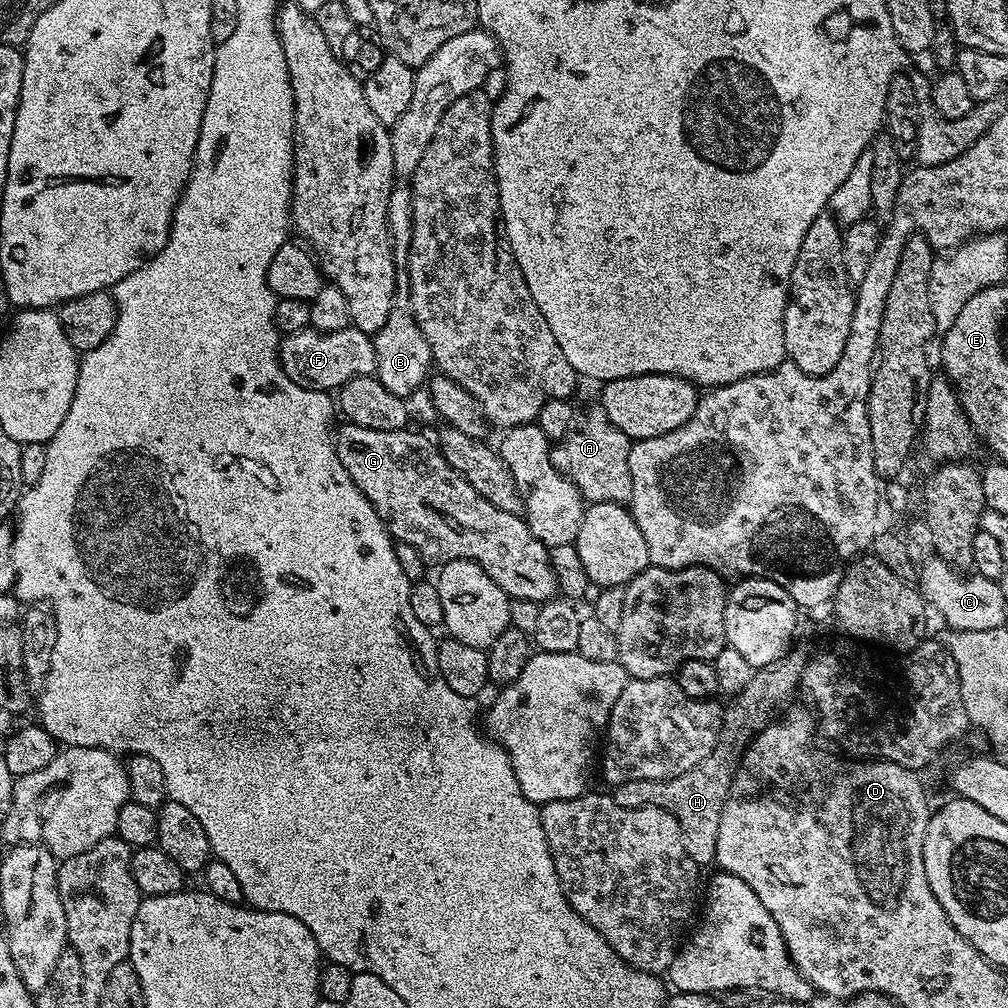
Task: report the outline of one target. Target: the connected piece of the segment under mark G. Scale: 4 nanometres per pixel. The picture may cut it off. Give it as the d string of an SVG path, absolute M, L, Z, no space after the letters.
M347 422L341 423L341 425L341 428L337 427L334 432L338 462L342 462L342 470L346 470L346 474L350 474L354 486L358 486L358 490L362 490L365 498L372 503L374 510L378 514L378 518L383 522L385 528L387 528L388 534L392 537L393 541L405 544L406 546L414 546L414 550L418 550L418 554L429 565L436 564L435 566L443 566L452 560L473 560L475 564L482 566L482 570L486 570L486 574L490 574L490 578L494 578L496 585L513 600L521 602L529 600L532 606L539 606L545 600L551 600L557 595L557 580L554 570L551 568L549 548L538 538L534 538L534 534L528 529L527 519L523 515L515 516L509 512L498 510L498 506L494 506L489 500L482 498L482 494L478 494L478 490L474 490L474 486L470 486L470 482L466 482L466 478L462 474L458 474L458 470L454 470L448 465L446 458L433 441L431 444L422 433L412 432L413 429L411 427L399 428L398 430L366 430L366 426L354 426Z

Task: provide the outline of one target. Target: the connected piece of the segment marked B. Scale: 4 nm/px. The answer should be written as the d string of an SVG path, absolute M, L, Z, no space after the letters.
M400 182L393 187L390 198L386 202L386 222L396 267L396 289L394 290L394 302L390 306L390 318L386 318L382 330L378 330L372 336L372 345L376 355L375 377L382 382L382 386L386 386L386 390L390 390L390 394L398 394L407 398L425 387L434 368L430 342L426 342L426 334L422 334L414 318L414 310L410 302L408 263L410 262L410 238L412 237L412 189L407 183Z

